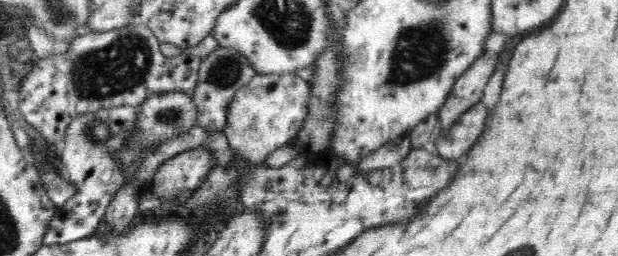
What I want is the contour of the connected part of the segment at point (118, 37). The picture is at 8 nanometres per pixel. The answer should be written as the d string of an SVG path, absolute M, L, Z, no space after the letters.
M127 25L105 32L84 32L63 54L50 55L37 60L24 77L18 94L18 107L25 120L32 126L32 133L42 137L46 144L62 146L66 130L79 114L101 109L136 107L152 94L180 90L189 92L197 86L200 64L211 52L219 48L213 35L205 36L199 46L187 48L181 54L167 58L159 50L158 38L144 25Z

